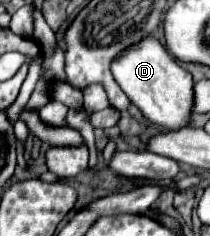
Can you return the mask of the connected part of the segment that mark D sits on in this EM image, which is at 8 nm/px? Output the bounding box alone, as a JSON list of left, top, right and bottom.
[110,36,194,130]

